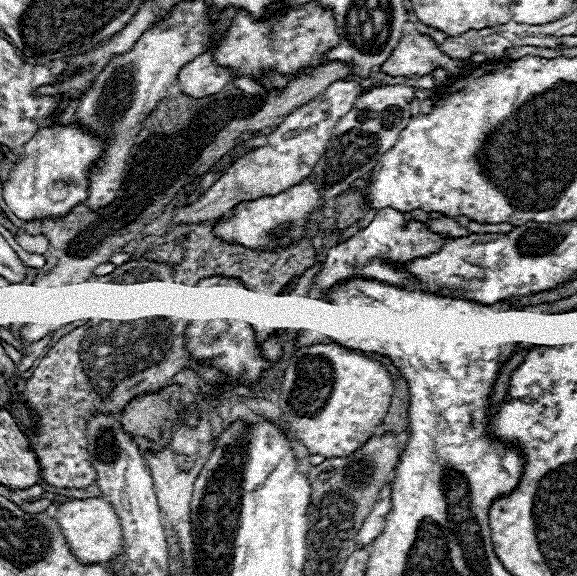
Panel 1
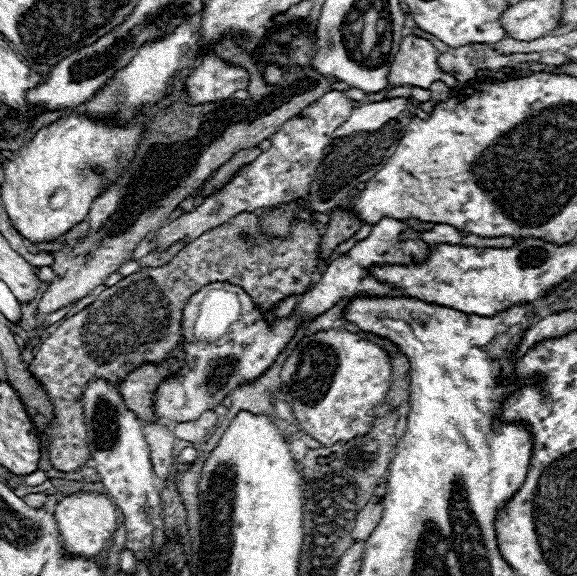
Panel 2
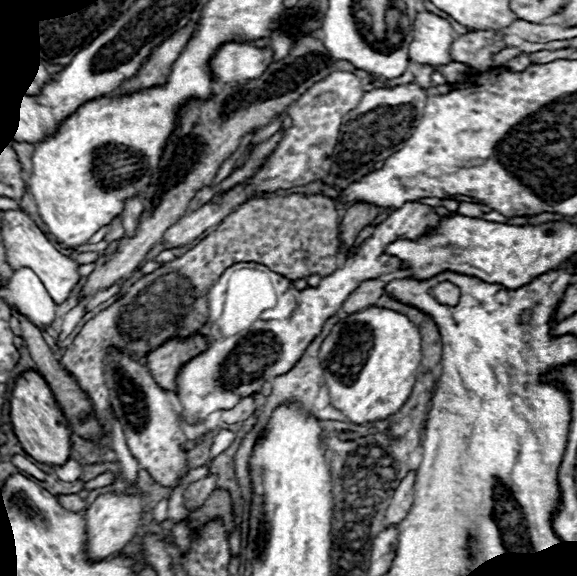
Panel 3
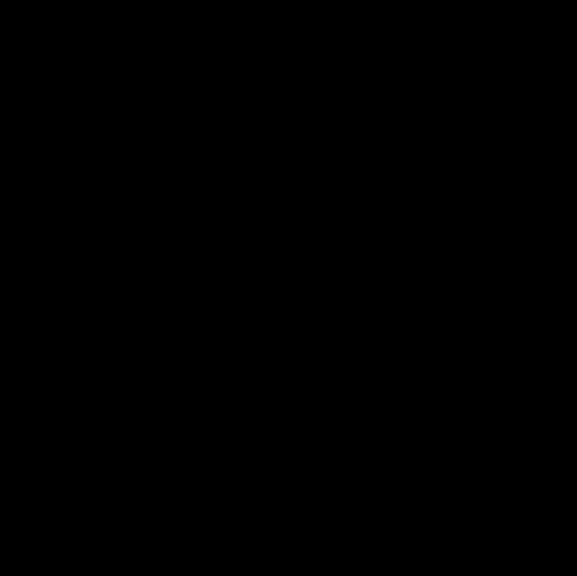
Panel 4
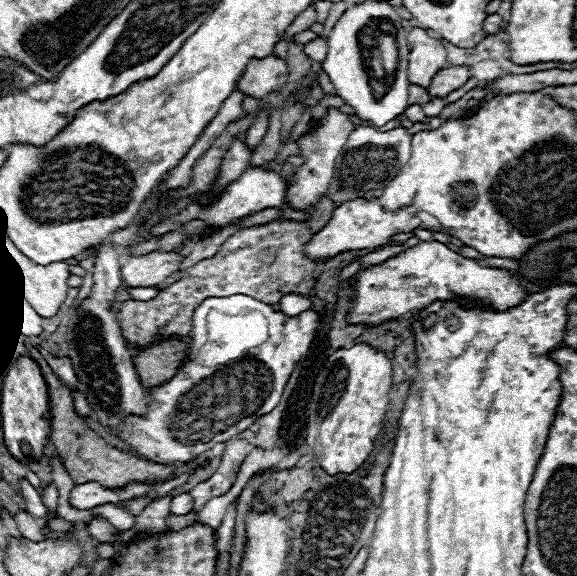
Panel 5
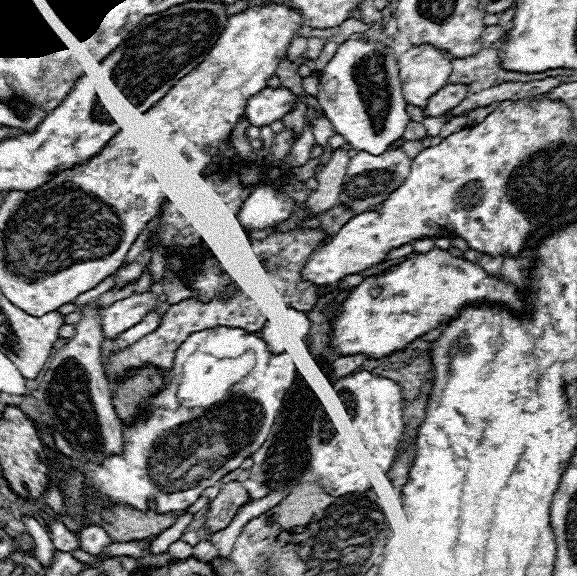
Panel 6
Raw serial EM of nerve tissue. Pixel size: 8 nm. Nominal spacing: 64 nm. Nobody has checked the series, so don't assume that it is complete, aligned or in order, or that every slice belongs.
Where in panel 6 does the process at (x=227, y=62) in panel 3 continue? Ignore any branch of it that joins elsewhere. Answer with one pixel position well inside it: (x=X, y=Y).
(x=264, y=108)

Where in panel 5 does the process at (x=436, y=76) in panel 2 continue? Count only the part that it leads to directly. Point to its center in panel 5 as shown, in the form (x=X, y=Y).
(x=426, y=56)

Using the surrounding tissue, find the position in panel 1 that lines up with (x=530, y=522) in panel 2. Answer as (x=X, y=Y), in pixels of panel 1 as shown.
(x=530, y=528)

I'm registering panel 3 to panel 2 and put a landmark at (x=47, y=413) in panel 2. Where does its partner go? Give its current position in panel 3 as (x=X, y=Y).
(x=73, y=406)

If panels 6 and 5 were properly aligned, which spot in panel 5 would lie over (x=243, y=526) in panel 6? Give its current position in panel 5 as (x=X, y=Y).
(x=251, y=490)

